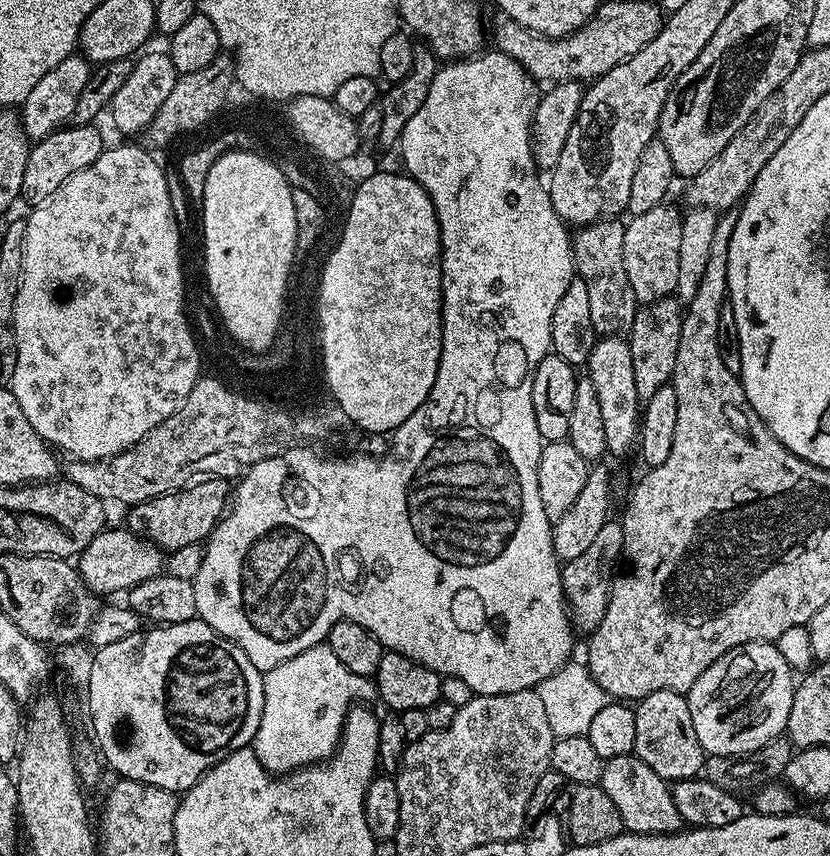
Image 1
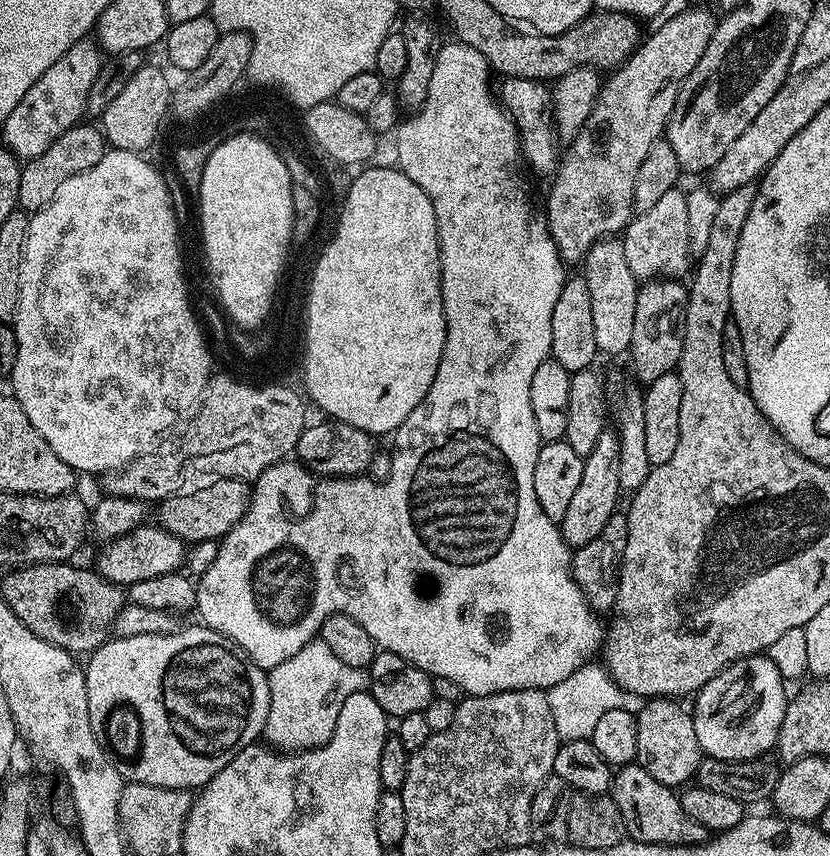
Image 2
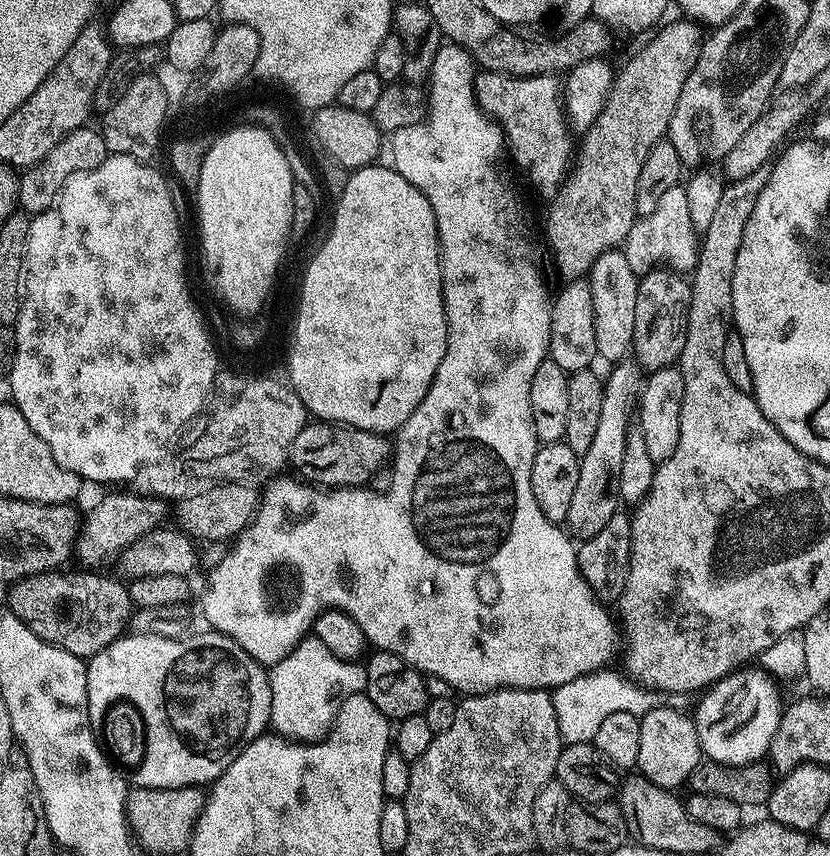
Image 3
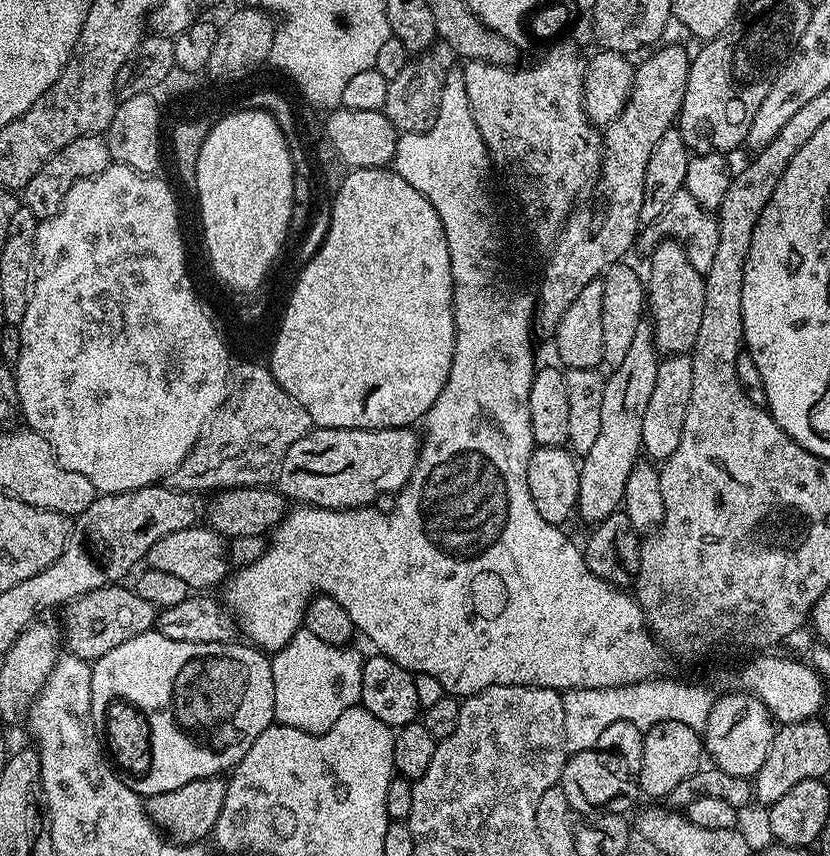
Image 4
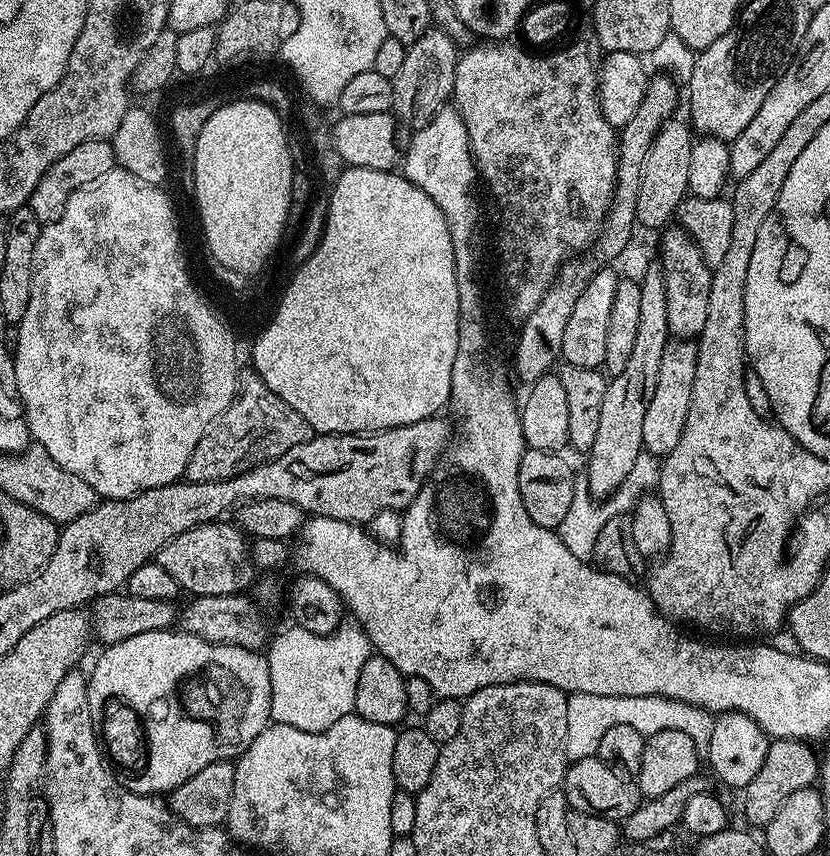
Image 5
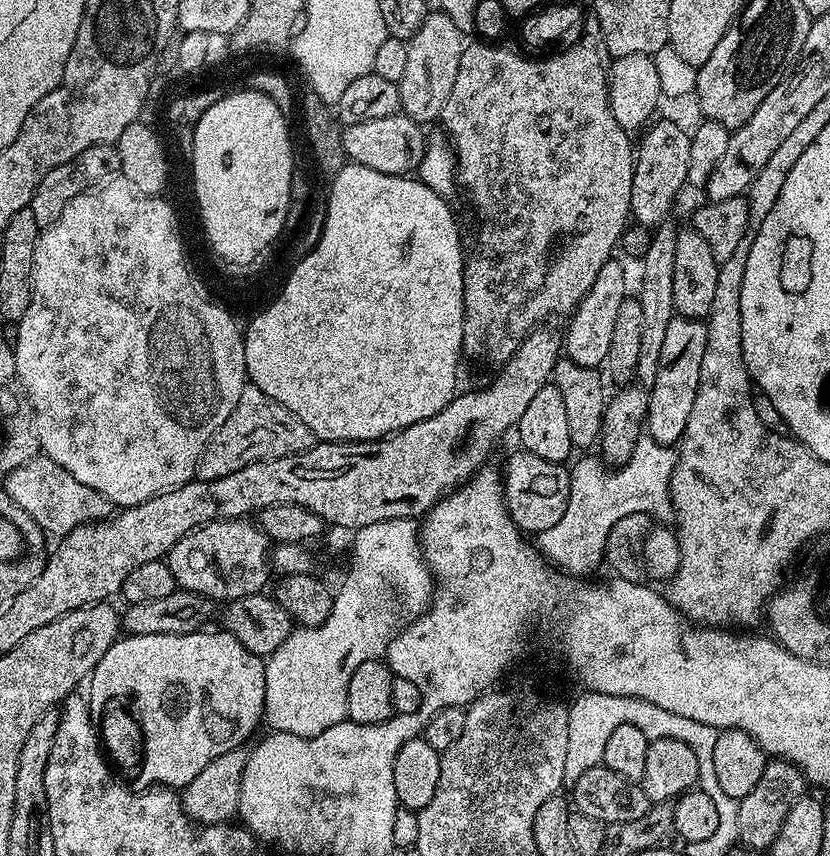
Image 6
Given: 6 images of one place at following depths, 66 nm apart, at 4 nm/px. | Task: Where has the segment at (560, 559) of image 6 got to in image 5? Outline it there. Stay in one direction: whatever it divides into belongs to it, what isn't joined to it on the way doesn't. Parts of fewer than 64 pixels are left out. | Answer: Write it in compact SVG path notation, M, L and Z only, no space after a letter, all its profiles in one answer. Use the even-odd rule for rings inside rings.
M643 451L638 462L634 462L634 470L626 474L626 482L622 482L622 486L607 498L600 499L590 495L587 479L577 479L574 502L570 502L570 510L566 510L566 518L562 518L558 529L558 535L566 550L570 550L570 554L574 554L574 558L579 560L587 561L591 558L594 554L594 542L598 542L598 534L601 533L602 526L606 526L610 518L631 513L636 503L640 501L640 497L651 493L657 487L659 478L660 464L657 457Z

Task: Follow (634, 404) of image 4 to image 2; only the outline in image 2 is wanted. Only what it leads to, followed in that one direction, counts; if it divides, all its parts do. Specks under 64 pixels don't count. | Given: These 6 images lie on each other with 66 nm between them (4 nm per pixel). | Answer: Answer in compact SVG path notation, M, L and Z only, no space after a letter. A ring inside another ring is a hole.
M605 430L594 450L584 457L584 469L582 470L582 482L578 482L578 490L573 494L570 507L566 509L566 518L558 523L560 533L568 547L575 550L586 546L586 542L593 540L610 522L610 518L618 511L616 504L622 499L620 483L618 482L618 438L615 431Z

